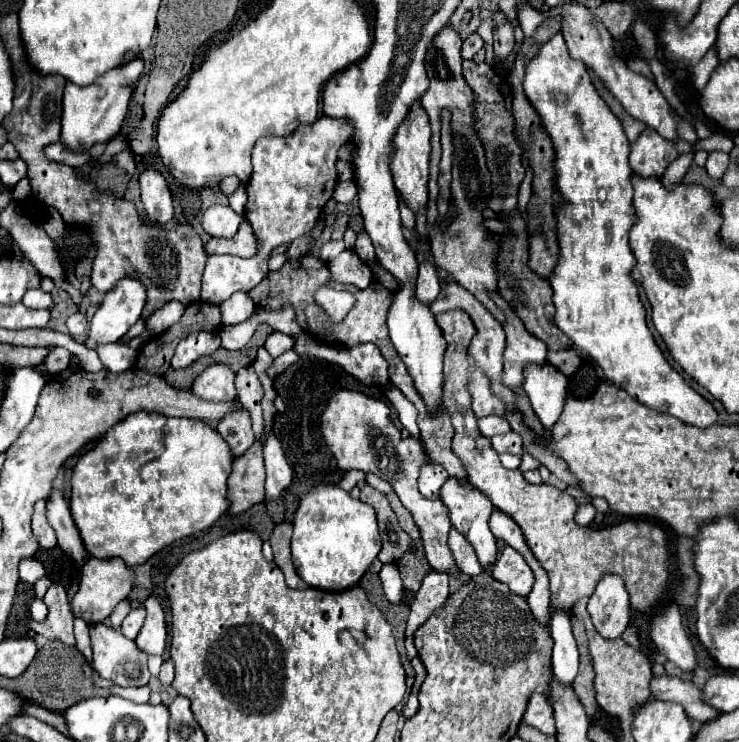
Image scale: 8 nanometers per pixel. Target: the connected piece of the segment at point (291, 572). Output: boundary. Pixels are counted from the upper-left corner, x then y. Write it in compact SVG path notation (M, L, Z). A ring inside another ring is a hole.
M288 521L278 523L272 531L270 543L272 543L272 551L274 551L274 563L282 569L288 587L292 589L306 589L308 585L298 577L292 559L290 559L290 537L292 537L292 525Z

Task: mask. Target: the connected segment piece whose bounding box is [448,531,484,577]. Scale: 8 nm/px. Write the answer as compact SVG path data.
M450 531L448 545L450 545L450 551L462 573L466 573L468 577L476 577L484 571L474 555L474 549L470 547L470 543L466 543L466 539L458 531Z

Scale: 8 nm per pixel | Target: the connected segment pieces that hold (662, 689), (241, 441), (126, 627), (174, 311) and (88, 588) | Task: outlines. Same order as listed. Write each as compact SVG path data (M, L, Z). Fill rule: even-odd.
M652 677L650 679L650 693L658 701L670 701L684 707L686 715L690 719L696 719L700 723L716 719L720 713L712 707L706 707L702 701L700 689L692 681L684 681L680 677Z
M242 409L226 415L218 423L216 429L222 435L222 439L228 443L234 457L244 455L244 451L248 451L256 441L256 435L254 435L252 423L250 423L250 413L242 411Z
M144 607L132 609L126 615L126 619L122 621L122 627L120 627L122 635L128 637L128 639L136 639L138 633L140 633L140 629L142 629L142 625L144 625L144 619L146 619L146 609Z
M172 301L172 303L168 303L164 309L160 309L158 313L154 313L154 317L150 319L150 329L154 329L154 335L158 335L158 333L166 331L170 325L178 323L178 319L182 317L184 309L186 309L186 307L184 307L182 303Z
M90 557L82 565L80 589L72 597L70 609L72 609L74 617L84 619L88 625L102 623L106 617L110 617L112 609L122 599L128 597L128 593L132 589L132 583L134 583L134 571L130 567L126 567L126 563L122 563L122 559L118 559L118 557L114 557L114 559L94 559L94 557Z

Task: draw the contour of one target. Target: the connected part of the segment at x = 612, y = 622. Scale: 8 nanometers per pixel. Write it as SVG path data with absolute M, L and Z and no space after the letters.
M604 575L588 601L596 631L606 639L618 639L630 623L630 603L624 581L618 575Z

